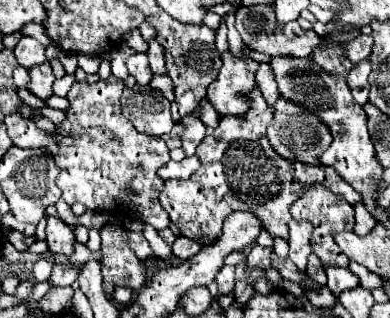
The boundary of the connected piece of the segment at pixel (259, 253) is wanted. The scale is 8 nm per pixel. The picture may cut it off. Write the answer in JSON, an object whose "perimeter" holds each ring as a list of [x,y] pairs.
{"perimeter":[[[254,245],[248,253],[248,259],[246,259],[246,269],[260,269],[260,271],[266,271],[270,267],[270,253],[272,249],[270,247],[260,247],[260,245]]]}

